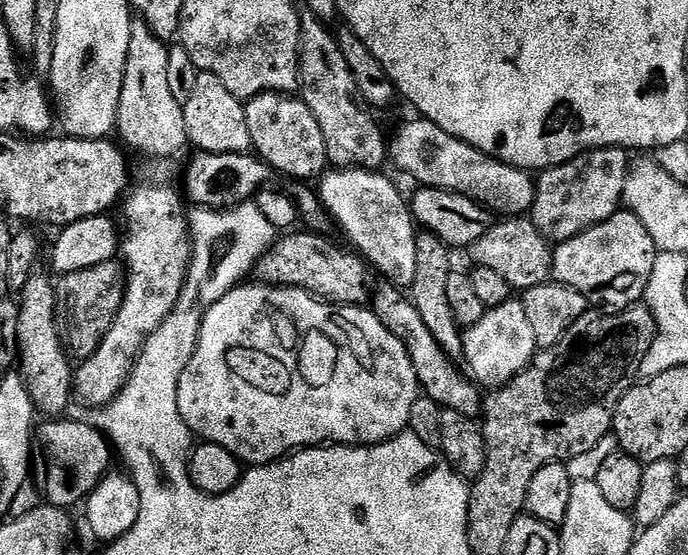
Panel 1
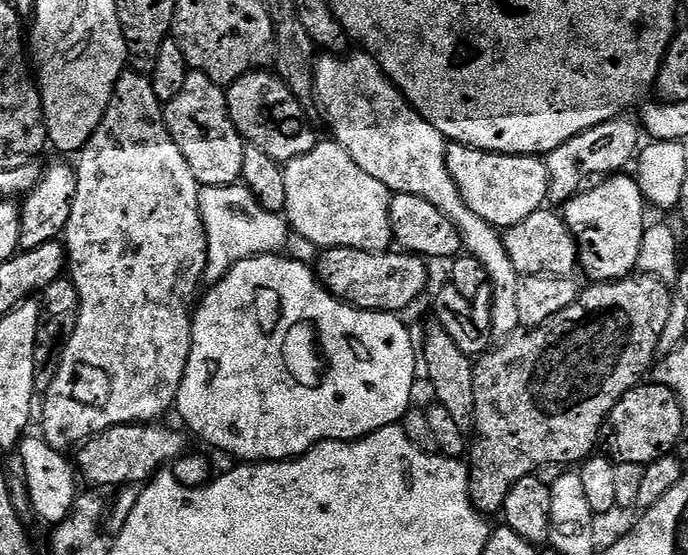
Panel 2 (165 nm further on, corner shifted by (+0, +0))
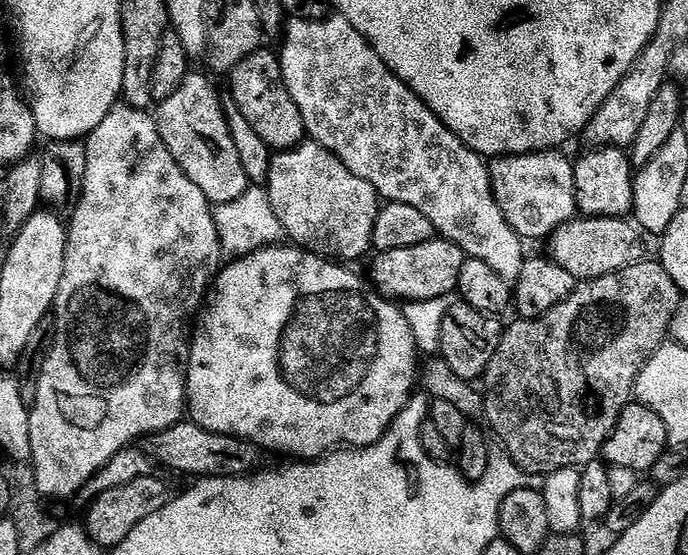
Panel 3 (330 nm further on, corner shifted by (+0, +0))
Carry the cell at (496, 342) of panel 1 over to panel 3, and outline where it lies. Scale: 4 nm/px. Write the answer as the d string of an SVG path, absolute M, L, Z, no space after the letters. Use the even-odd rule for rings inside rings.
M341 15L322 20L287 21L282 33L284 49L279 49L280 69L290 90L290 98L302 114L304 131L315 143L330 150L346 167L374 186L381 201L414 206L422 210L437 233L457 244L465 257L486 262L507 284L515 285L526 253L521 237L506 222L492 197L490 168L477 152L472 152L440 121L418 97L378 58L378 54Z

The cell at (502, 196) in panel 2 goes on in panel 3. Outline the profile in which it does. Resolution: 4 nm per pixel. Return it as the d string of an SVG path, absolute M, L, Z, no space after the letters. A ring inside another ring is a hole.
M549 150L527 156L501 156L491 161L492 197L506 222L525 241L549 237L553 229L577 215L574 164L564 154L560 150Z

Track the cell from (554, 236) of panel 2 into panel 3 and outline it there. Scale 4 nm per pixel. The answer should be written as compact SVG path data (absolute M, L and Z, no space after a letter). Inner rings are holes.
M618 216L570 219L551 232L547 241L547 255L552 263L562 266L562 270L566 270L566 274L573 276L577 282L614 274L628 264L635 264L642 256L640 240L636 237L637 229L631 223L628 225L628 222L627 219Z

